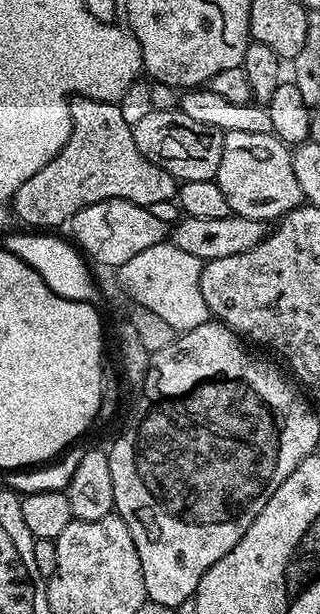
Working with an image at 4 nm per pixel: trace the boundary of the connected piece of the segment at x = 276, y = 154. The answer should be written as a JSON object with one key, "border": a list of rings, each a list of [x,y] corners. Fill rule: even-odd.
{"border":[[[225,132],[222,137],[220,169],[216,176],[216,182],[220,185],[220,193],[224,193],[224,197],[228,197],[231,212],[249,219],[277,221],[292,209],[303,206],[304,200],[300,181],[296,181],[296,173],[292,169],[291,154],[291,148],[275,134]]]}

